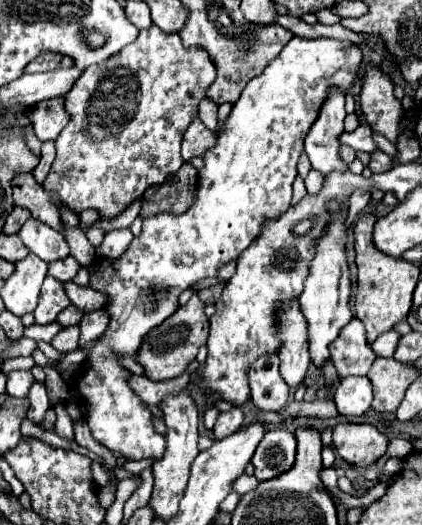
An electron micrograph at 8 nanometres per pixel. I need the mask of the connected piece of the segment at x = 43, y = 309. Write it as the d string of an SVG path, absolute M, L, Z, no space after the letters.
M51 275L45 277L41 285L41 297L39 305L33 311L35 323L46 325L56 320L56 317L65 307L69 307L69 297L63 289L63 283L57 279L51 279Z

